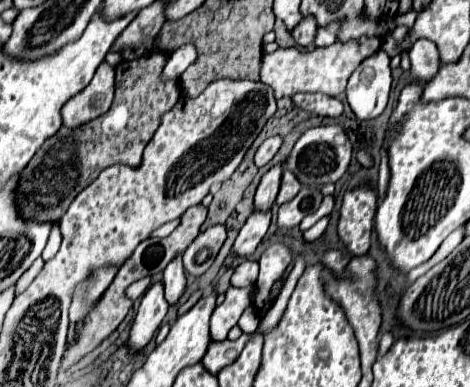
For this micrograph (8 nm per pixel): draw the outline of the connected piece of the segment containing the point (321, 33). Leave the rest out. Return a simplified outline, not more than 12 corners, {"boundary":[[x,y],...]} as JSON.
{"boundary":[[339,24],[317,28],[313,46],[329,46],[337,40]]}

